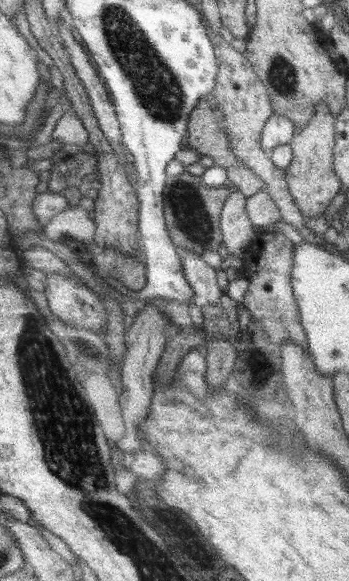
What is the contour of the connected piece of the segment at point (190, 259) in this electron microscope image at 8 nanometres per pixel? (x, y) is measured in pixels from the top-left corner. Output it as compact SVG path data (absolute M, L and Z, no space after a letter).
M182 249L187 283L194 291L199 305L215 305L220 300L222 290L216 280L216 269L200 258L199 253Z

